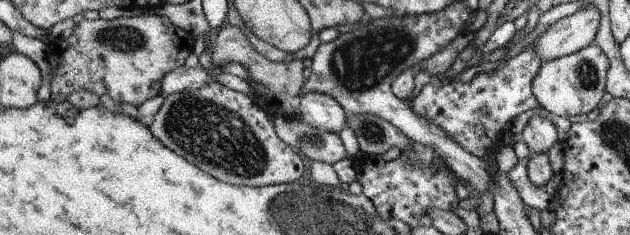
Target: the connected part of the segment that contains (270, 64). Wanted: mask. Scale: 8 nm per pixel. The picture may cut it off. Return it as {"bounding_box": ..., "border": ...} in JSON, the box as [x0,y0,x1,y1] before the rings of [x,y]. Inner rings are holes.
{"bounding_box":[211,23,306,119],"border":[[[229,23],[223,25],[214,33],[212,44],[212,65],[211,70],[222,73],[224,62],[235,62],[243,65],[251,74],[253,80],[249,83],[252,93],[251,97],[259,107],[267,111],[270,119],[277,116],[288,118],[299,118],[300,103],[306,80],[303,77],[303,64],[301,60],[272,61],[253,47],[247,35],[241,33],[239,27]]]}

